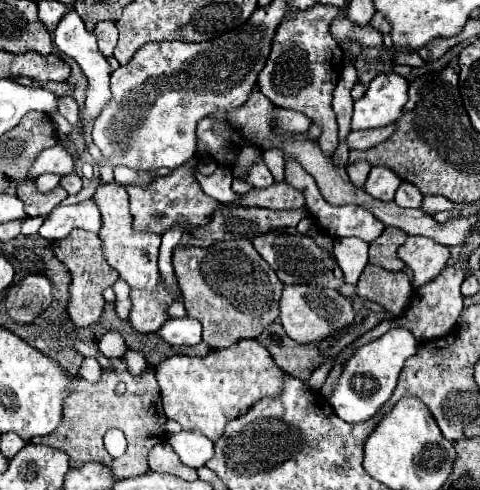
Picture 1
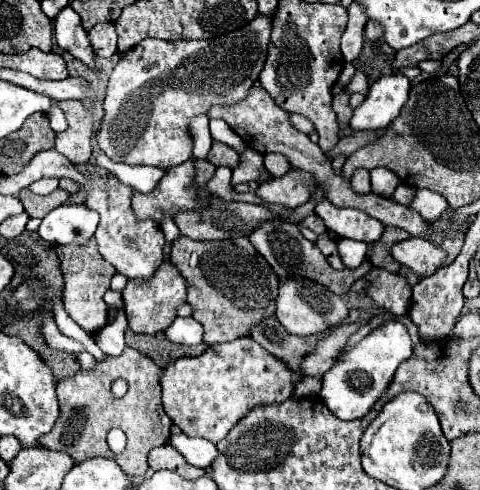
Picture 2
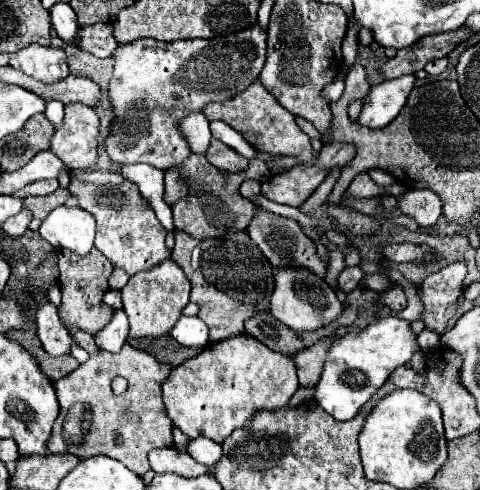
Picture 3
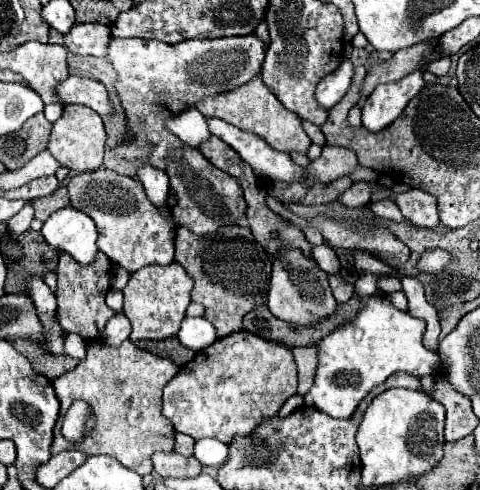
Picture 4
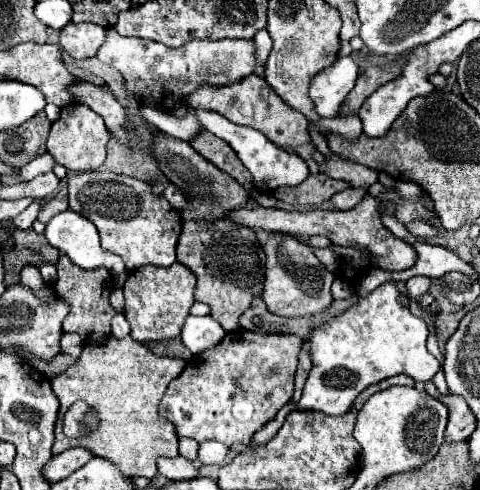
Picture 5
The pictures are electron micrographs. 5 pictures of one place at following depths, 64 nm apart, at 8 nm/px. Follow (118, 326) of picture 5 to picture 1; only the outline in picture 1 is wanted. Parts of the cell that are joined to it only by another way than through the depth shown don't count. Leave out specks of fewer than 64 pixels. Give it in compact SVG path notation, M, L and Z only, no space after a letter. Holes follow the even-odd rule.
M110 330L102 336L102 340L98 342L98 348L106 358L122 358L124 352L128 350L124 344L124 338L114 330Z

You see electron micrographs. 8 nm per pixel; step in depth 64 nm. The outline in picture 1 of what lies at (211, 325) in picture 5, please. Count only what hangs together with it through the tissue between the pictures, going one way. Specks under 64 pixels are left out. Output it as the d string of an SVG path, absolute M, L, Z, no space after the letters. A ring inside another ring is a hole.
M168 318L156 332L168 344L196 346L202 340L202 324L196 318Z

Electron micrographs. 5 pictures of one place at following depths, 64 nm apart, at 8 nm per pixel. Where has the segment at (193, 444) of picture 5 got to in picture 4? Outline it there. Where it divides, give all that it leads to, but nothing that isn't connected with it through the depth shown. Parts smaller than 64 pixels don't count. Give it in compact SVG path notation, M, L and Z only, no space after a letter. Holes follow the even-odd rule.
M176 432L176 448L174 448L176 452L180 452L182 456L190 456L192 454L192 444L194 444L194 440L190 436Z

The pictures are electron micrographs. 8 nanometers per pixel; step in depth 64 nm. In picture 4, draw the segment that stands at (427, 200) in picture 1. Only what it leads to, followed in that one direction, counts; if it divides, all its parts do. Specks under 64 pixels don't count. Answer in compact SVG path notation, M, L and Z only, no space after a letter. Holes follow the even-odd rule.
M388 188L376 190L372 194L372 200L384 200L384 198L394 198L402 216L410 220L414 226L420 228L430 228L438 224L438 208L436 208L436 198L424 190L408 190L404 194L394 194Z

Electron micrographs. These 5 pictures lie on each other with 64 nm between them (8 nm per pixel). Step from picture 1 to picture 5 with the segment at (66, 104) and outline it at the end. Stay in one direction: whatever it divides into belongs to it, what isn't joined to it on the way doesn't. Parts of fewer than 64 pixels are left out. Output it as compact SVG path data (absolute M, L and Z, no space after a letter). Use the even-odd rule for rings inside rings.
M68 104L62 108L60 118L52 124L52 130L48 136L48 152L58 164L62 164L68 170L74 170L74 172L98 170L106 158L108 136L110 134L104 126L102 116L98 116L94 110L90 110L84 104Z

